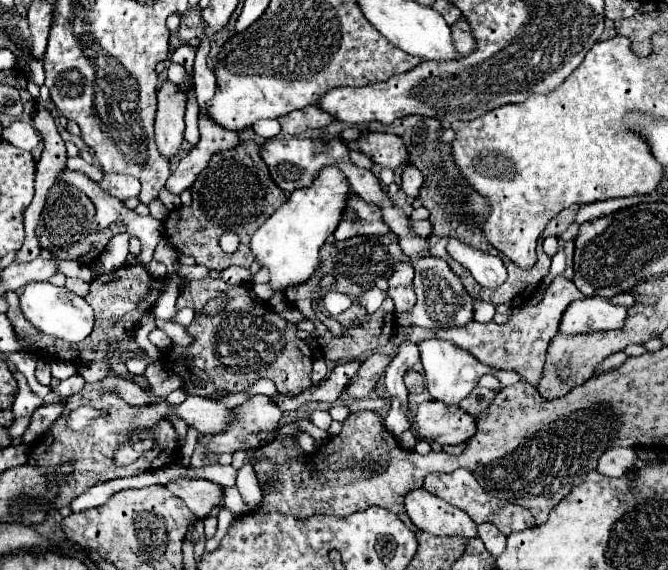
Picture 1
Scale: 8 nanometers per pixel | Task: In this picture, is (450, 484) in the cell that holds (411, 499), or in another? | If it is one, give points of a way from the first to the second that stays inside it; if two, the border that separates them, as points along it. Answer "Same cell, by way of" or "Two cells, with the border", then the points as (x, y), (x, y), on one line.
Two cells, with the border (423, 488), (427, 492), (431, 492), (436, 498), (442, 499), (444, 502), (466, 512), (478, 525)

